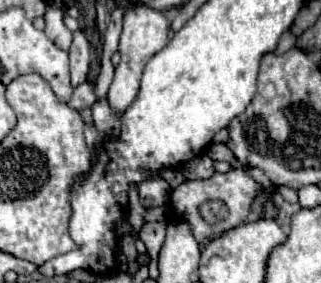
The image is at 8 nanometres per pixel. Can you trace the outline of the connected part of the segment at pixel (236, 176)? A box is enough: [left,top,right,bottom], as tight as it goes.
[170,168,278,244]

